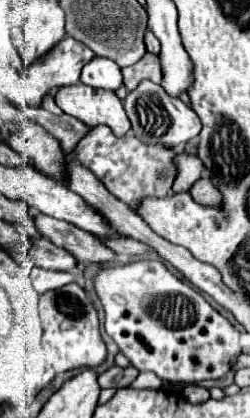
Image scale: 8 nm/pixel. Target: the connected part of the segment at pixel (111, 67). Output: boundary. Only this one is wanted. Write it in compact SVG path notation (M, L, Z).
M95 56L89 64L85 64L81 72L81 82L93 88L105 88L105 90L117 90L123 84L119 66L109 58Z

